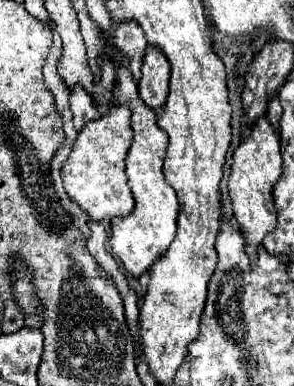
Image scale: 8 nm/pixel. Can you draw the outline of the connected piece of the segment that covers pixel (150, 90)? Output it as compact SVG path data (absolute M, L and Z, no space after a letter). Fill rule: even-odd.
M148 46L138 86L140 86L140 98L154 112L158 112L166 102L168 78L170 78L170 64L166 56L158 48Z

